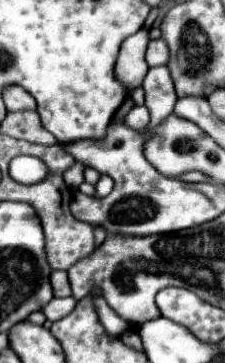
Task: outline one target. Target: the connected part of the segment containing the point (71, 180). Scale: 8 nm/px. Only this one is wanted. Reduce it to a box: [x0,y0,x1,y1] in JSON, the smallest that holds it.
[63,162,87,188]

